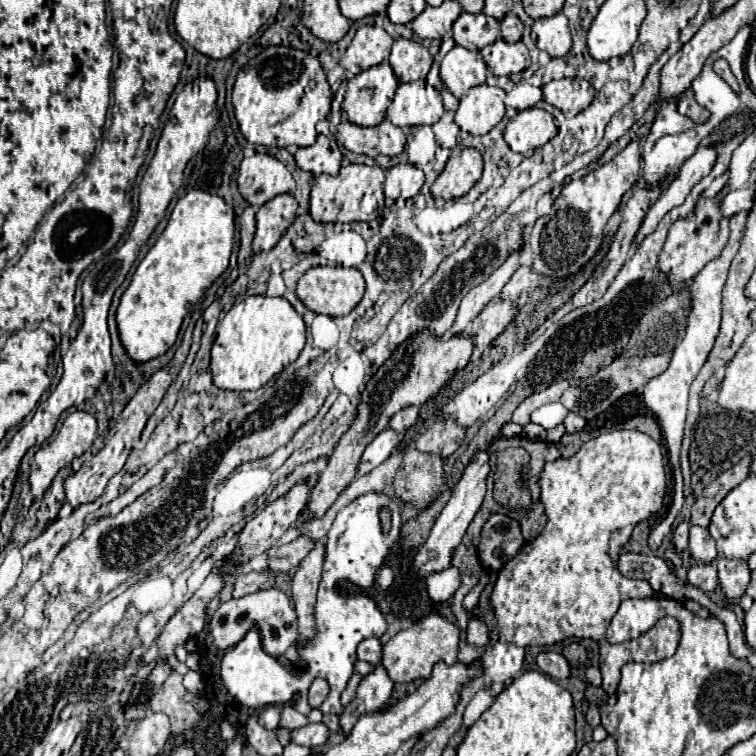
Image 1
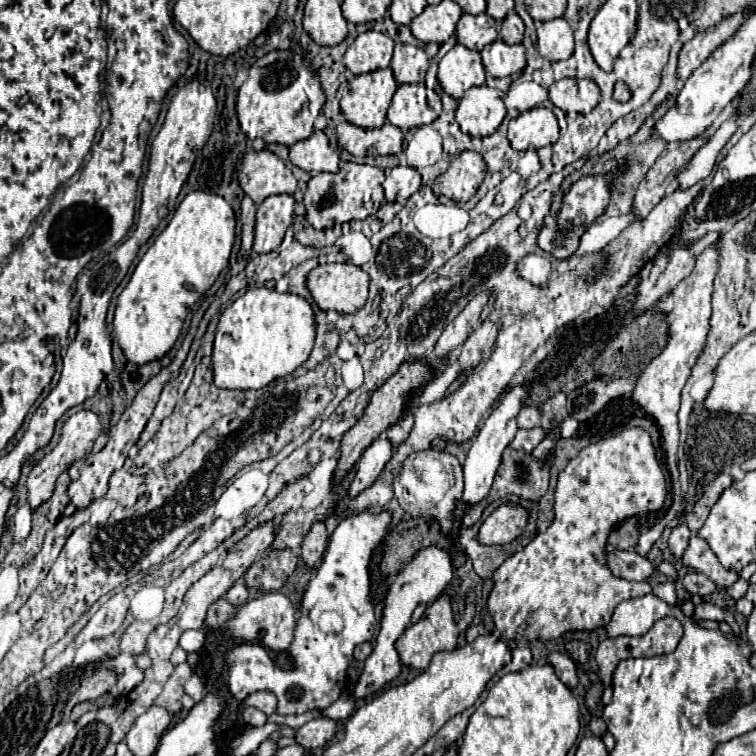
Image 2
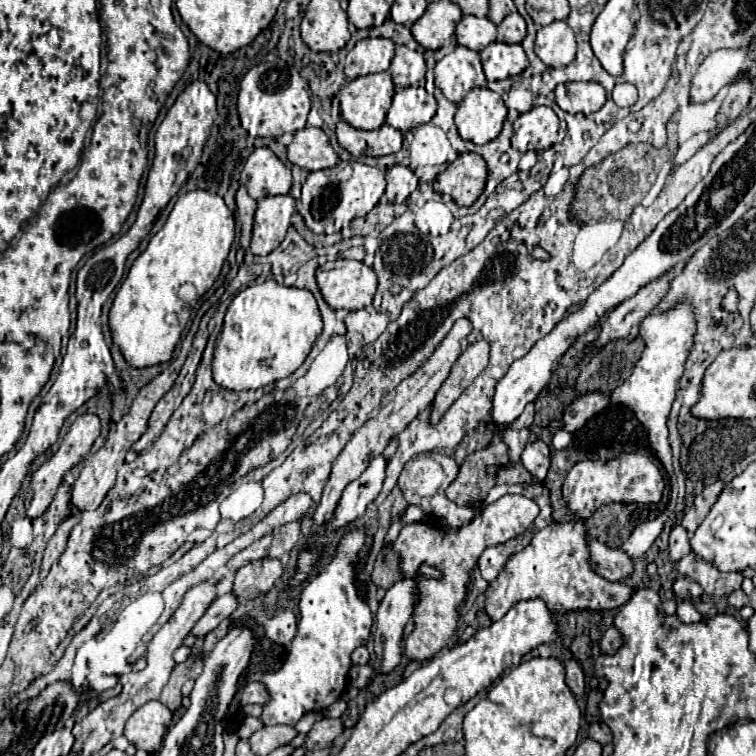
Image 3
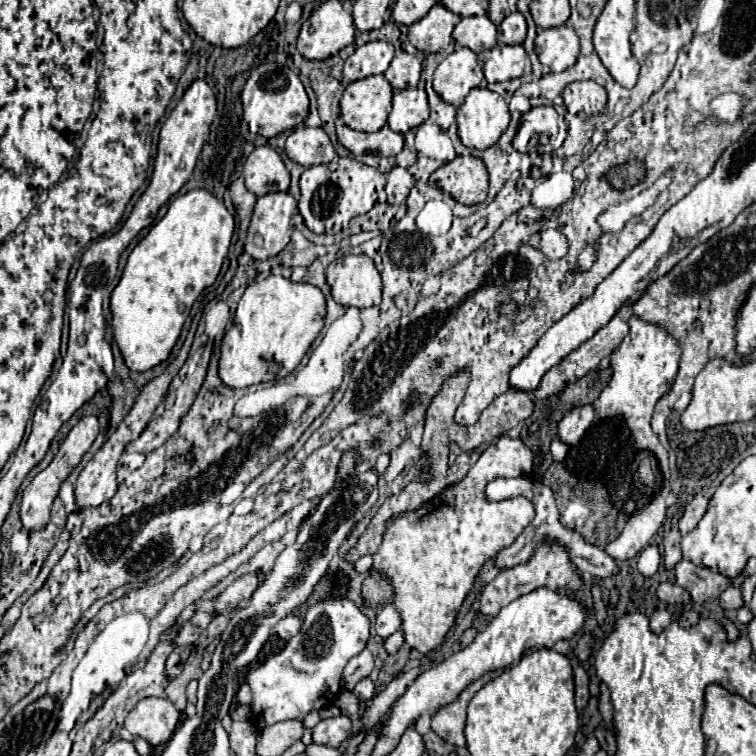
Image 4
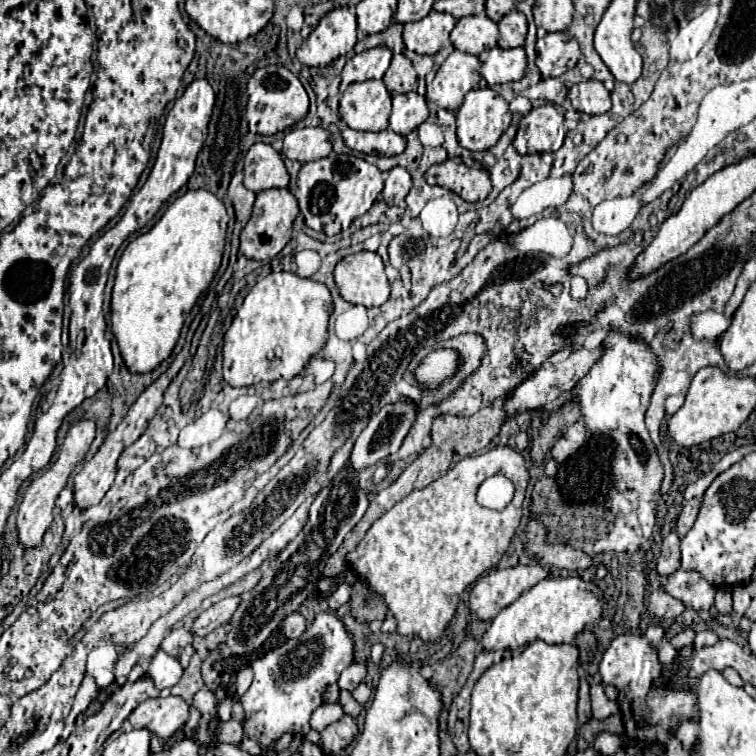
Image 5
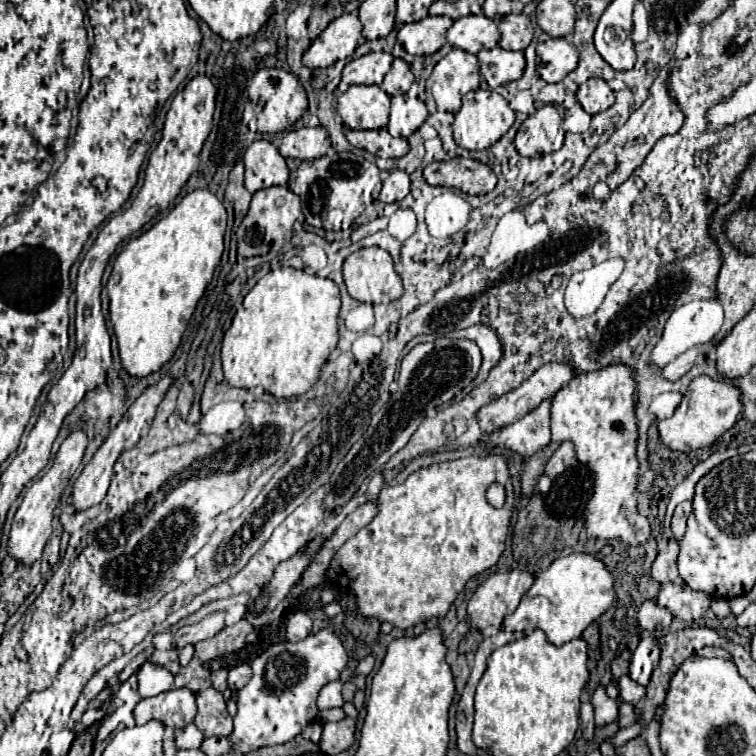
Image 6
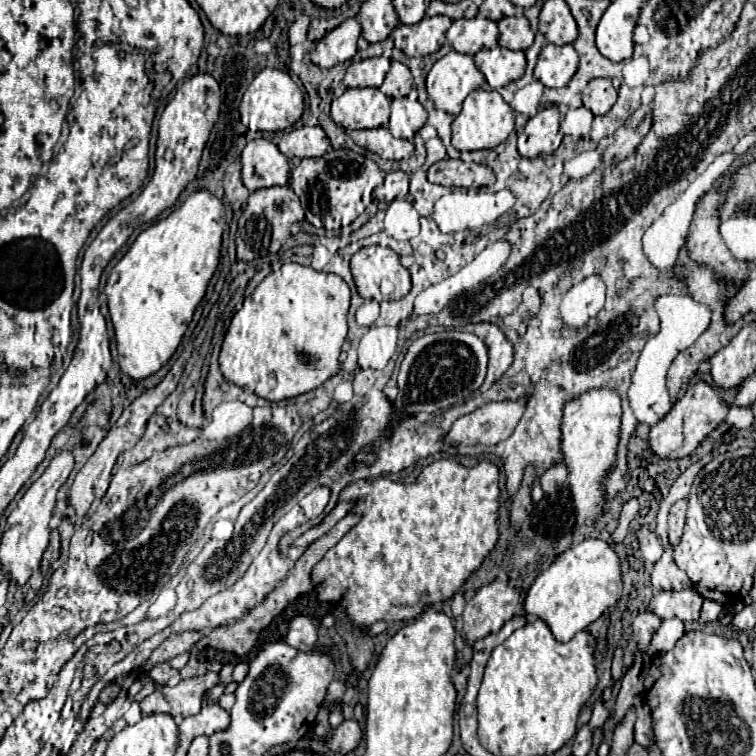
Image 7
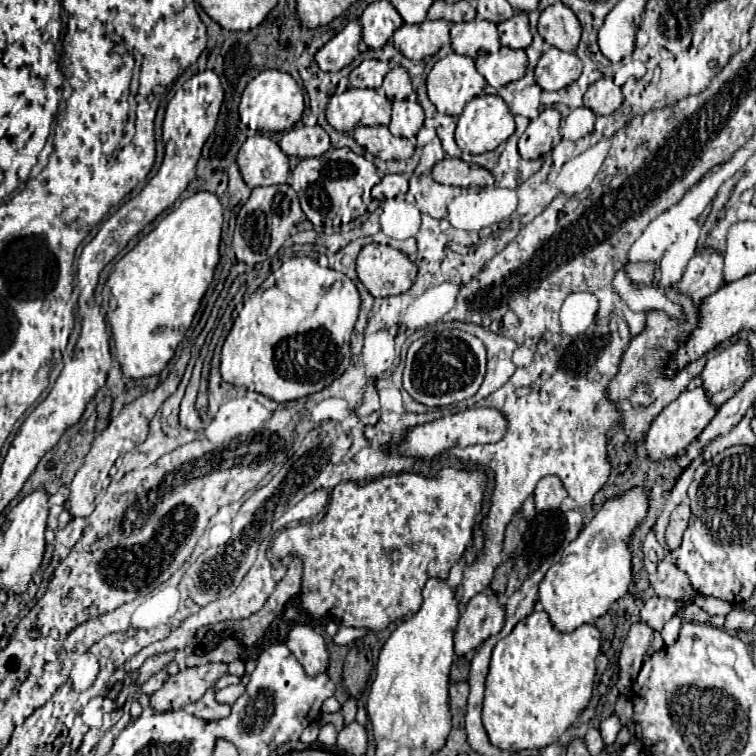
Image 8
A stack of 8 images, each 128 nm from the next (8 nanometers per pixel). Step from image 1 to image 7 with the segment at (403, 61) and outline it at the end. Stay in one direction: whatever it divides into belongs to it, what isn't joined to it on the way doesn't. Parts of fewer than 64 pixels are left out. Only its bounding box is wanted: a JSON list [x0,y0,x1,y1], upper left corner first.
[380,62,412,98]

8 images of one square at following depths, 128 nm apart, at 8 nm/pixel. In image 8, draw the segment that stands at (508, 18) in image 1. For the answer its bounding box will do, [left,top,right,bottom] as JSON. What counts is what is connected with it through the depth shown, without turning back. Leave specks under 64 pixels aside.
[498,12,532,48]

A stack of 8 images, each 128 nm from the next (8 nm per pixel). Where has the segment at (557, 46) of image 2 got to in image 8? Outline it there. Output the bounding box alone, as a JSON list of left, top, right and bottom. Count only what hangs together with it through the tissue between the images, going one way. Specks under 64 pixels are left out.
[534,48,582,92]

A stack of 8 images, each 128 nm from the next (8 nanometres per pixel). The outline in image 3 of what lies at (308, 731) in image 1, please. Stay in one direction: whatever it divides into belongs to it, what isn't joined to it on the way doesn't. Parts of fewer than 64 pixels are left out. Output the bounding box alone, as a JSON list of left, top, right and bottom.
[306,718,344,750]

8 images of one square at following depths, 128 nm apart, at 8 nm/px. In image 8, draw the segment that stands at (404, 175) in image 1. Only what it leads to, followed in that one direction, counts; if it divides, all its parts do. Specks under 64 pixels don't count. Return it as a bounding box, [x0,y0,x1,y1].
[372,174,408,200]

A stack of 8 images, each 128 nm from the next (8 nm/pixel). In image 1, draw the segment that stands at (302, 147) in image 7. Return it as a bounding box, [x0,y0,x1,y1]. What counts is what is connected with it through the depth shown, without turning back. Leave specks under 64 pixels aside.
[294,134,342,176]

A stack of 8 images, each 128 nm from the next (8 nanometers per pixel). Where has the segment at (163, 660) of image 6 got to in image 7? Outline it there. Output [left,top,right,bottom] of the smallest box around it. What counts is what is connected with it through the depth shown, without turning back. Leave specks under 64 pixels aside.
[148,662,178,688]

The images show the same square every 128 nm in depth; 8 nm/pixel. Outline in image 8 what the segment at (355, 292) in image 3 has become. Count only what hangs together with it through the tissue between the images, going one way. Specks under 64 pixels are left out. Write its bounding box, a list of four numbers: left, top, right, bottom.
[356,244,418,298]

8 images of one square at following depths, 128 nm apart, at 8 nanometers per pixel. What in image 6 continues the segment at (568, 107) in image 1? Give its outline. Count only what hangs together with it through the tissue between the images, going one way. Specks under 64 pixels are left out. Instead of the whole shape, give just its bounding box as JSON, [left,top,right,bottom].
[578,78,614,114]

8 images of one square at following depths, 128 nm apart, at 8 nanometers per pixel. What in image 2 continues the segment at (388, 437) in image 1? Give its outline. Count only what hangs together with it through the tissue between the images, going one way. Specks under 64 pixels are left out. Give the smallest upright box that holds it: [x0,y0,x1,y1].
[348,436,394,498]

